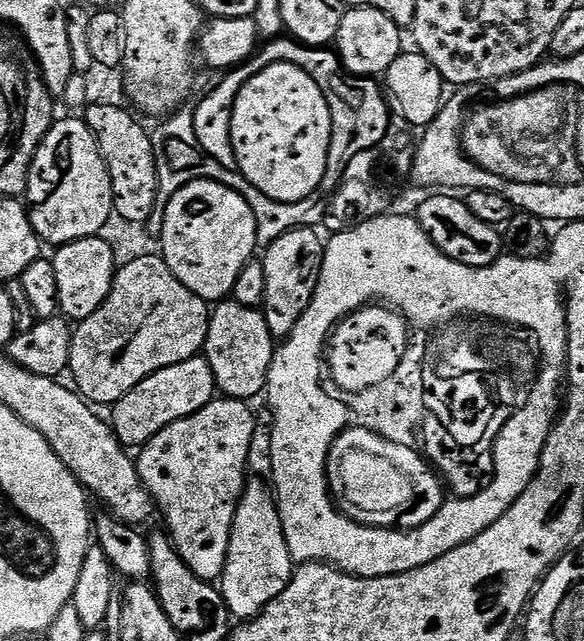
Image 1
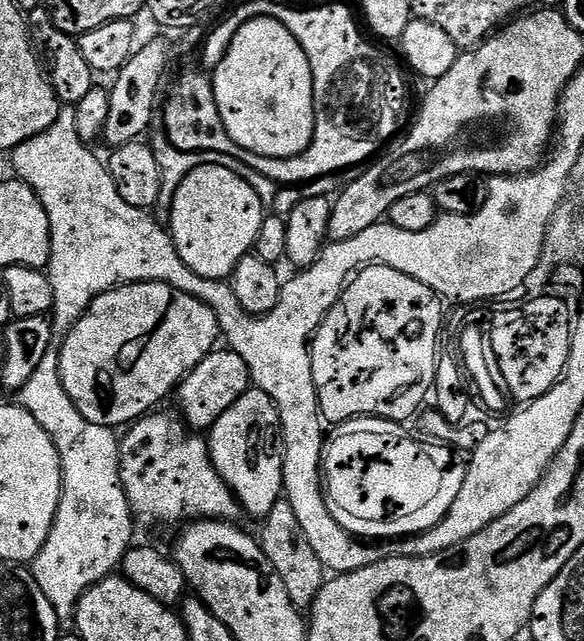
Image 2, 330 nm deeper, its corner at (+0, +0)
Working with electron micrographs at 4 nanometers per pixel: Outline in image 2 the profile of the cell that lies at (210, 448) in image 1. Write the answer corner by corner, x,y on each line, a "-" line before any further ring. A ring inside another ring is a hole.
255,386
249,387
248,392
212,425
207,442
212,465
235,492
241,509
252,516
267,518
285,495
280,415
270,394

